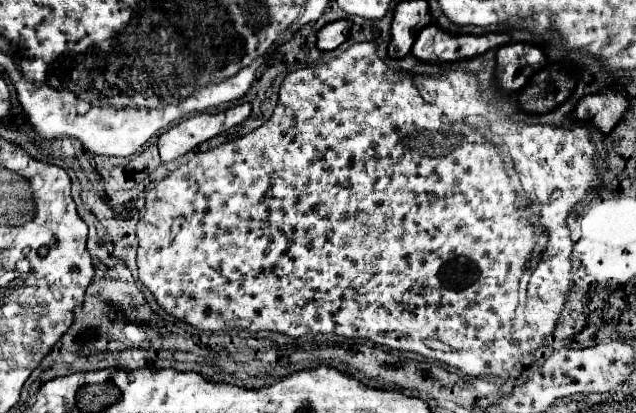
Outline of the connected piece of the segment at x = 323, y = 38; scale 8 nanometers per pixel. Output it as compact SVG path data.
M347 19L333 21L317 33L317 47L321 51L333 51L349 37L349 31L351 31L351 21Z

